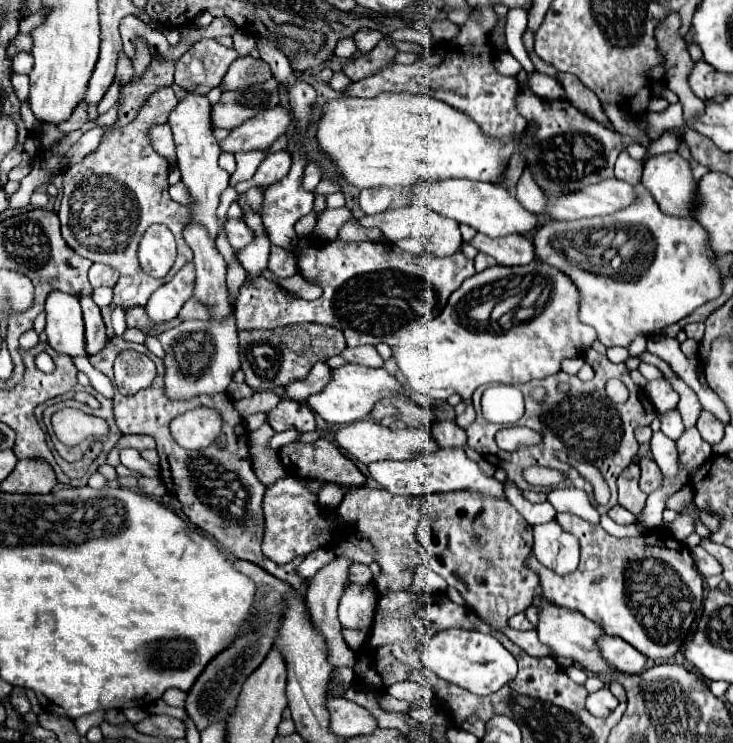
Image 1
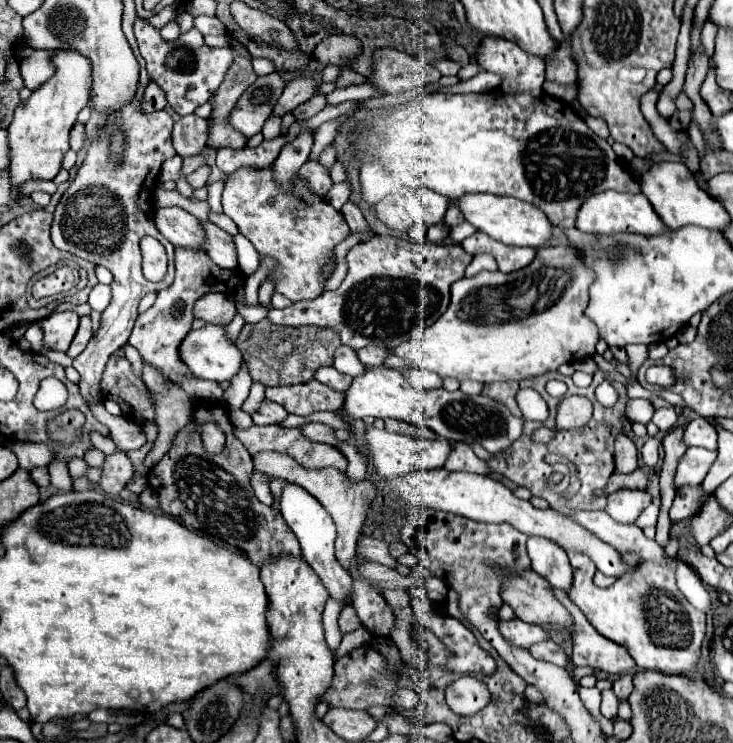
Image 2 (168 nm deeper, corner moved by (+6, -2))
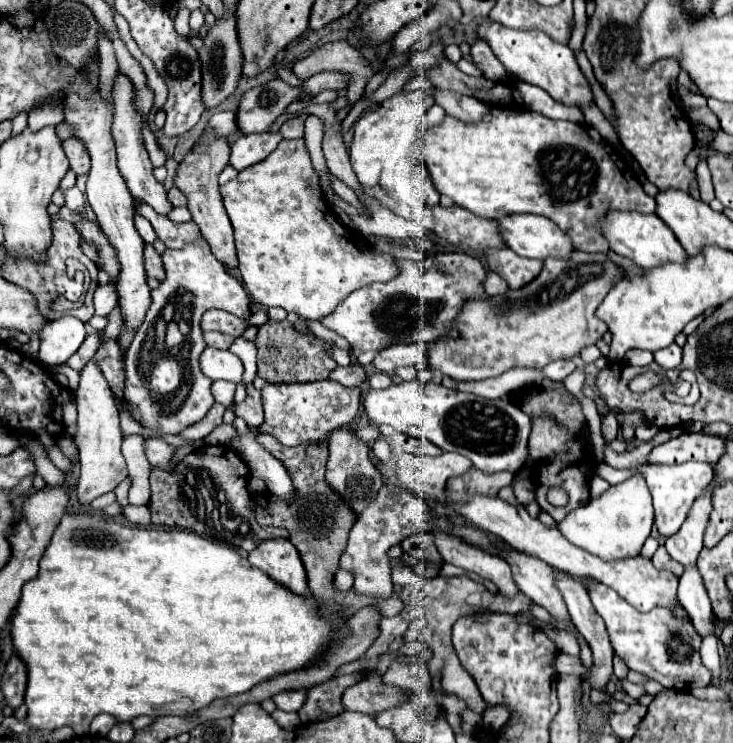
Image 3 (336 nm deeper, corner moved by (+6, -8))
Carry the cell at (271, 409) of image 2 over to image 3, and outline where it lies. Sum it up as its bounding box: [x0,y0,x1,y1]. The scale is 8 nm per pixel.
[234,384,264,426]

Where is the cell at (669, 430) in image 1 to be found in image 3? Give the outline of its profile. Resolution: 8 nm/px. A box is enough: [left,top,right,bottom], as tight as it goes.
[558,474,654,560]

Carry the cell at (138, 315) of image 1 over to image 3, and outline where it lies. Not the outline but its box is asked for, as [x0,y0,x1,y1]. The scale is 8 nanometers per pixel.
[203,331,235,350]

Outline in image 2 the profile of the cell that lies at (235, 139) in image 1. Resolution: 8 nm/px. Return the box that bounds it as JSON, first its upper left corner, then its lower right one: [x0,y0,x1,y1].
[274,76,318,116]

